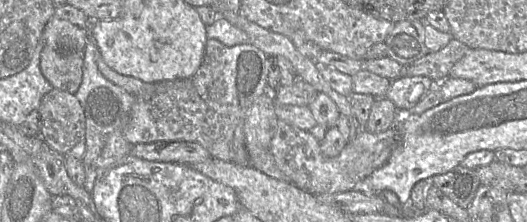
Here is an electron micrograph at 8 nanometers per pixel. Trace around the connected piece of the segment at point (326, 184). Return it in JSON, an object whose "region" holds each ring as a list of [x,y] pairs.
{"region":[[[277,119],[269,152],[273,155],[277,167],[300,189],[311,194],[319,192],[334,194],[354,189],[357,184],[383,166],[388,161],[397,141],[396,128],[392,127],[381,133],[371,133],[363,128],[354,140],[346,144],[338,156],[328,158],[321,152],[321,142],[309,131]]]}

